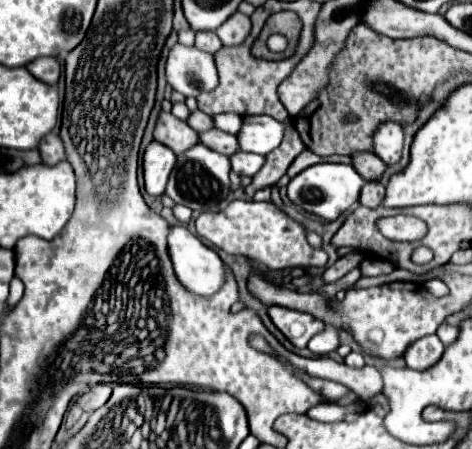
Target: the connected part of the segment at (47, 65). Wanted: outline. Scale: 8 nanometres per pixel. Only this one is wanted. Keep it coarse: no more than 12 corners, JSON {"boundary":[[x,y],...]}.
{"boundary":[[37,58],[27,70],[45,84],[57,84],[61,66],[55,58]]}

